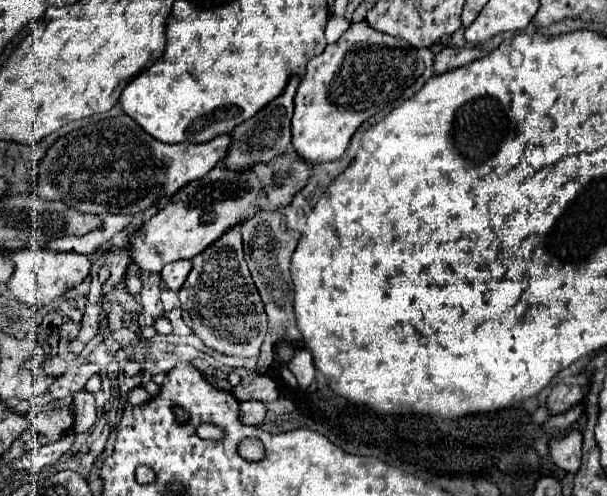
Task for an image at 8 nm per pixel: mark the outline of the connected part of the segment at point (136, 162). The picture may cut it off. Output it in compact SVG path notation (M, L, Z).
M132 117L102 119L60 137L38 167L38 195L64 201L76 211L94 215L136 215L156 205L160 197L172 197L190 181L198 181L214 169L230 149L230 135L220 135L204 145L168 145L150 137Z

